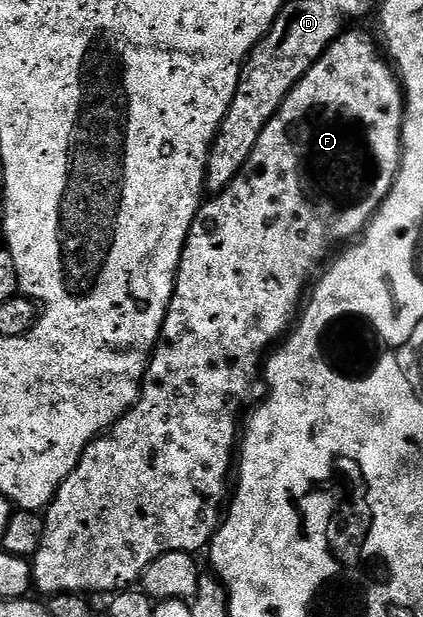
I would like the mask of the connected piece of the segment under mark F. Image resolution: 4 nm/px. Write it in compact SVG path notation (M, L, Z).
M348 29L337 35L335 41L324 50L319 61L300 78L294 89L290 89L290 93L284 98L282 105L266 125L266 129L262 129L262 137L258 137L258 145L254 145L254 153L250 153L238 177L234 177L234 181L230 181L230 185L224 191L215 192L209 203L208 200L201 202L190 233L184 242L182 257L176 270L176 288L164 318L162 338L156 344L156 350L148 361L136 404L114 424L111 431L95 439L84 450L74 473L70 473L70 477L62 481L52 502L43 512L42 545L38 545L38 553L32 556L30 562L32 586L37 592L40 590L44 597L61 595L67 591L77 593L122 591L139 584L146 568L158 557L175 551L200 553L203 547L205 550L211 544L212 537L222 522L222 504L230 491L230 476L234 471L234 456L238 451L238 432L242 427L244 402L247 401L252 386L258 383L266 352L291 328L314 276L325 266L329 256L337 250L336 243L344 245L355 240L371 223L372 218L376 216L376 210L386 201L400 168L404 93L391 62L385 58L377 44L376 47L372 44L371 37L363 35L360 31Z

